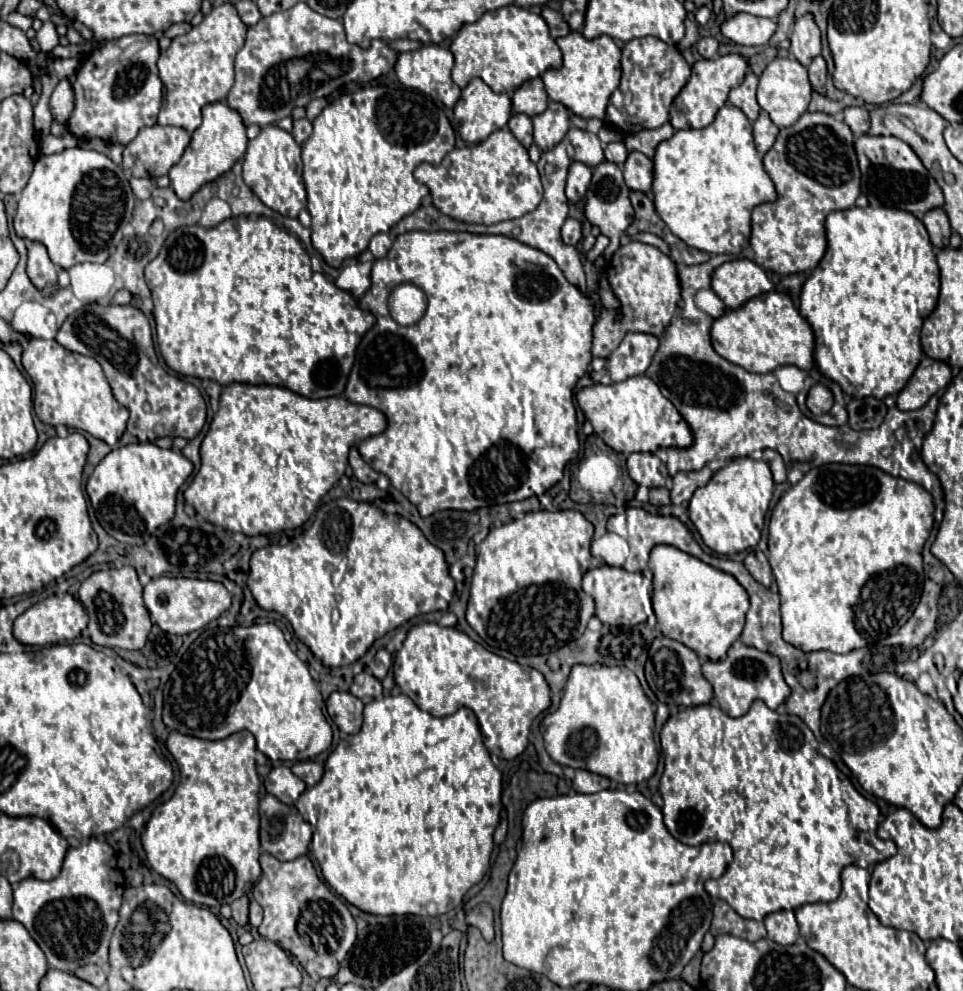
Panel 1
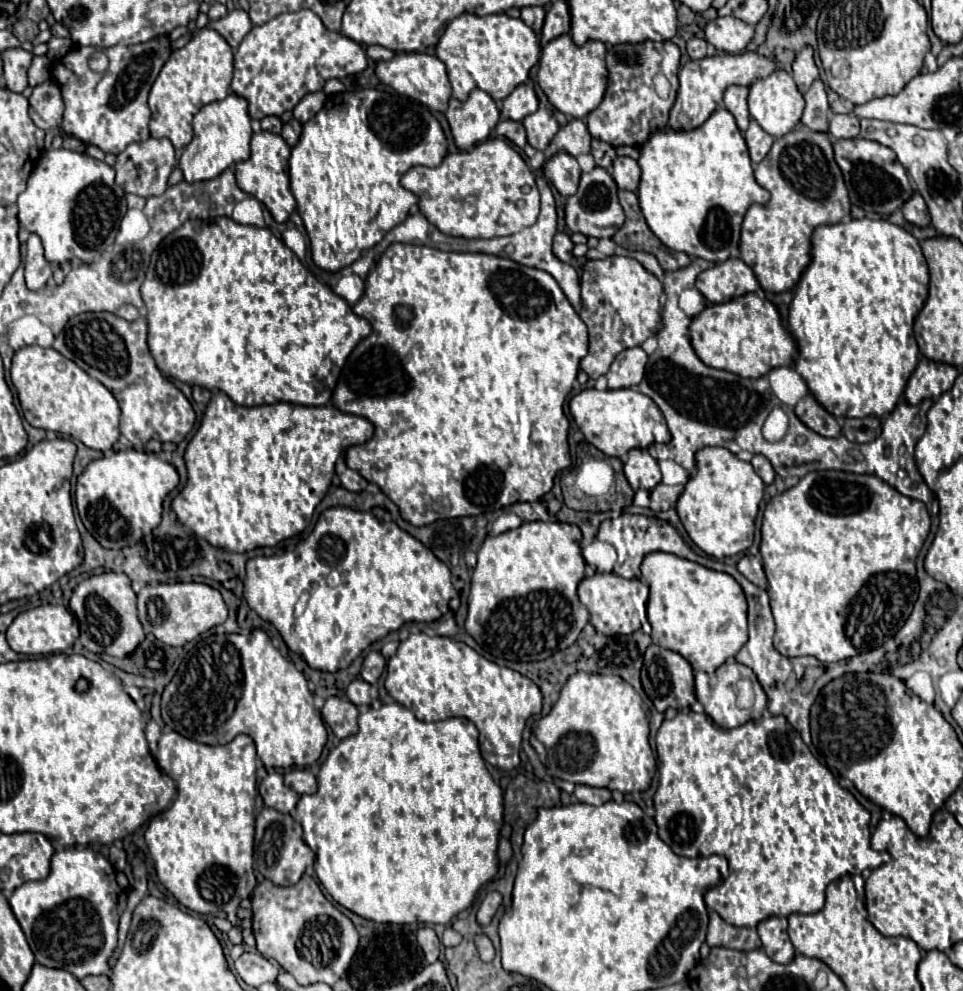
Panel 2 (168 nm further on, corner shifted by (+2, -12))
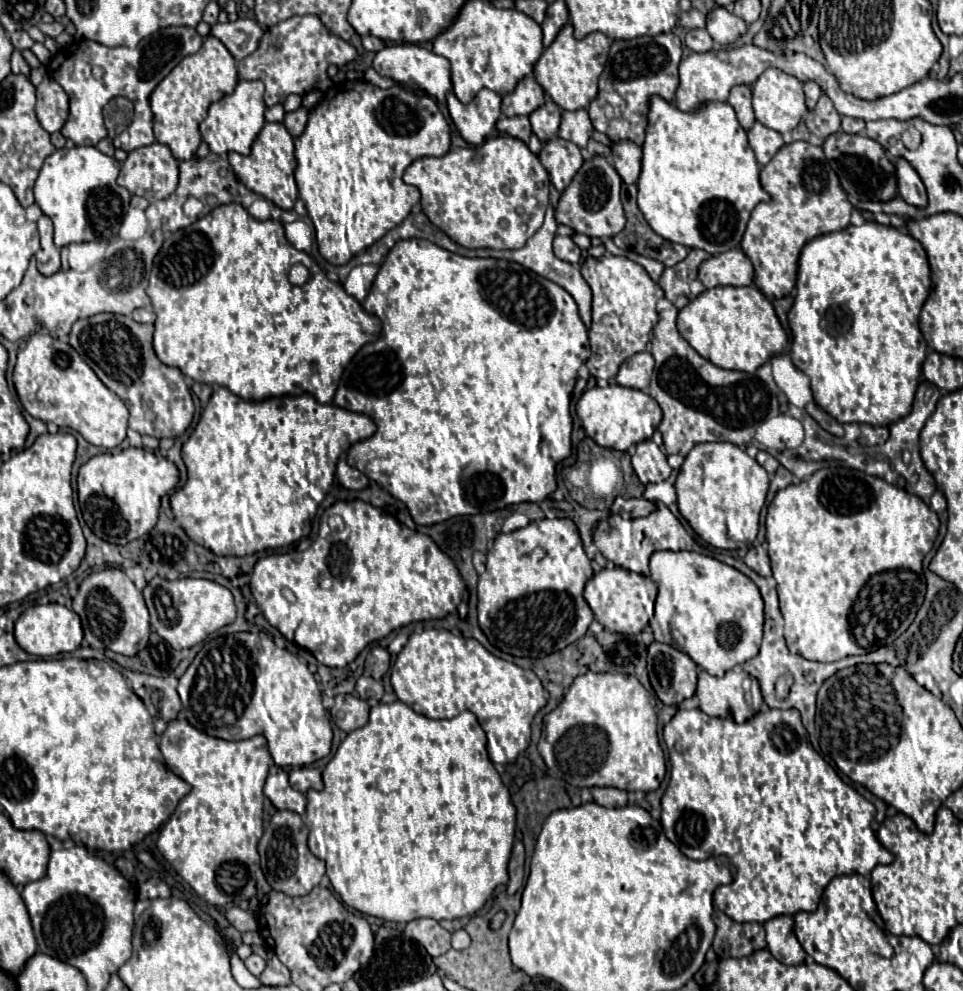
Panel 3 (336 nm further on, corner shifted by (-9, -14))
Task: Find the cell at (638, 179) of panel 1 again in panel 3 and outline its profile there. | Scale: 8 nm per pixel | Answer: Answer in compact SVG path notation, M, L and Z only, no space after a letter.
M614 142L610 144L610 158L614 162L616 172L626 184L634 184L640 176L640 154L642 150L634 142Z

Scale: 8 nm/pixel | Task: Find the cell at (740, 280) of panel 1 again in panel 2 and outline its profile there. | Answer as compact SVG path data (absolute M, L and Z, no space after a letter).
M729 258L701 272L695 286L711 304L723 304L759 290L753 270L739 258Z

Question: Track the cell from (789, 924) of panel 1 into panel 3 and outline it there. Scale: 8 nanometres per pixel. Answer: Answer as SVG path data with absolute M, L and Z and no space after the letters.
M776 916L764 924L764 930L766 930L768 950L776 960L792 966L804 962L806 952L794 934L792 916Z

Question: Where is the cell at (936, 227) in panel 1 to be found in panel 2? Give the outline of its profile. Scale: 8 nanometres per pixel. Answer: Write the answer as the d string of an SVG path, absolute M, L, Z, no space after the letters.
M915 192L915 196L903 204L901 208L903 216L907 218L907 222L911 222L913 226L919 226L923 228L925 224L931 224L931 216L929 216L929 210L925 206L925 200L921 198L921 194Z

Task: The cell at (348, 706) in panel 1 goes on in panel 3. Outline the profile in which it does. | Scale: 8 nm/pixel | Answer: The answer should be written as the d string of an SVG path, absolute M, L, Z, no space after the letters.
M338 694L334 706L330 708L334 724L344 732L362 728L368 722L368 712L370 712L368 702L354 694Z

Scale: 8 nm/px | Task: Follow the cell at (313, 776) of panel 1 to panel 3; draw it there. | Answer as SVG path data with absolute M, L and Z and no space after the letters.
M308 766L296 768L296 770L292 770L288 774L288 778L292 782L292 788L300 790L300 792L306 792L310 788L314 788L314 790L322 790L324 788L322 776L320 776L320 772L316 768L308 768Z

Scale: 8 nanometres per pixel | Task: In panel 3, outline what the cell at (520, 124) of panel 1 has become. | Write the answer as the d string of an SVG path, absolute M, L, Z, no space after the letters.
M502 116L498 122L496 122L496 130L508 134L508 136L514 136L522 142L528 142L532 130L530 130L530 122L528 122L528 116L512 116L512 118L506 118Z

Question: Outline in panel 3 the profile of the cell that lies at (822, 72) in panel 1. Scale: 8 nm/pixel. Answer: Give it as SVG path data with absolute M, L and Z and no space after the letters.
M822 94L818 104L806 114L806 126L820 140L840 130L840 114L836 112L832 100L826 94Z

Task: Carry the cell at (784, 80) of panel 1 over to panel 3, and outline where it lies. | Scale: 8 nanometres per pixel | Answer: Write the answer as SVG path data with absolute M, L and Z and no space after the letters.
M778 68L764 70L764 74L760 74L760 78L752 84L752 106L754 106L756 120L780 134L792 132L808 110L804 104L802 82Z

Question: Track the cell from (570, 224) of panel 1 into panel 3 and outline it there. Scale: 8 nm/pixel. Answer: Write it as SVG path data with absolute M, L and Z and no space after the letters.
M556 236L552 246L554 246L554 254L556 254L560 260L566 260L566 262L570 262L570 264L578 264L578 262L580 262L582 250L572 242L570 236Z

